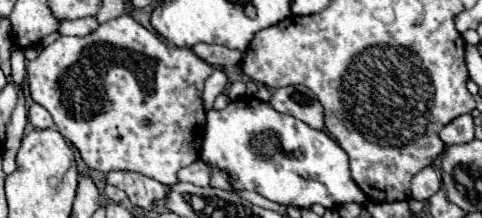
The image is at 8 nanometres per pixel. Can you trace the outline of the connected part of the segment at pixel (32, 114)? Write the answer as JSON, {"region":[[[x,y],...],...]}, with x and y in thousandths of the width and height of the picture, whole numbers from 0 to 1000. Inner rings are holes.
{"region":[[[64,477],[56,532],[60,532],[60,560],[64,560],[77,596],[93,596],[93,587],[110,587],[110,578],[114,578],[106,523],[102,523],[89,486],[81,486],[81,477]]]}

